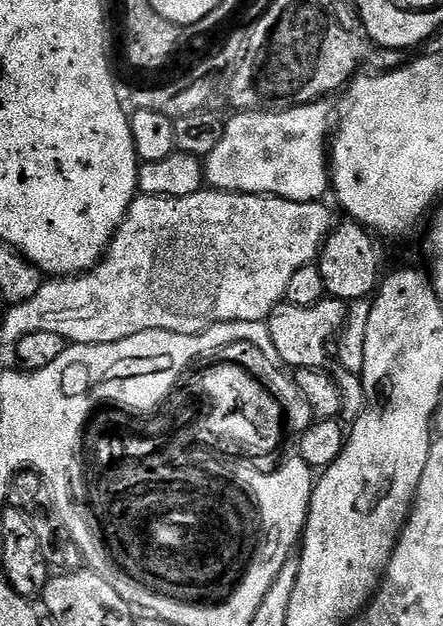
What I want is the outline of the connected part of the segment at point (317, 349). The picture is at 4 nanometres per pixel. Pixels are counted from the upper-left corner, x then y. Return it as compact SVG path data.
M326 300L311 306L288 303L277 305L271 316L267 318L267 324L271 331L271 341L275 346L278 360L284 366L296 370L322 368L327 357L327 343L330 339L331 343L332 339L342 332L342 327L347 319L347 311L346 304L328 304Z

